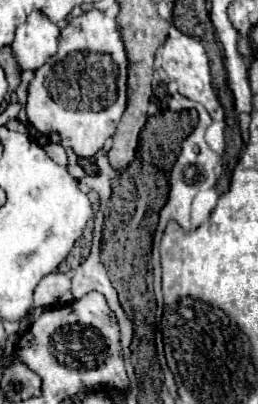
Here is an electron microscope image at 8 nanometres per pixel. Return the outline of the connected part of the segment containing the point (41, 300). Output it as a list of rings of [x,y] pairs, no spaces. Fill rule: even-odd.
[[[54,271],[46,277],[42,277],[42,281],[38,283],[36,291],[34,291],[34,305],[36,307],[52,307],[58,303],[58,299],[70,291],[70,279],[60,273]]]

